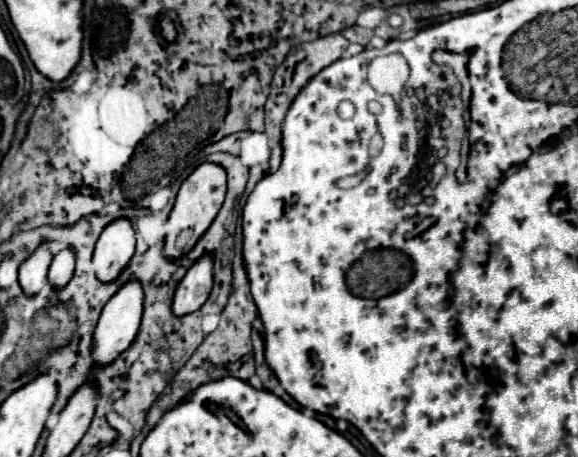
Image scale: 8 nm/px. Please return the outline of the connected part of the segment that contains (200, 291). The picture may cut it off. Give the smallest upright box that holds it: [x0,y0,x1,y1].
[171,256,213,316]

